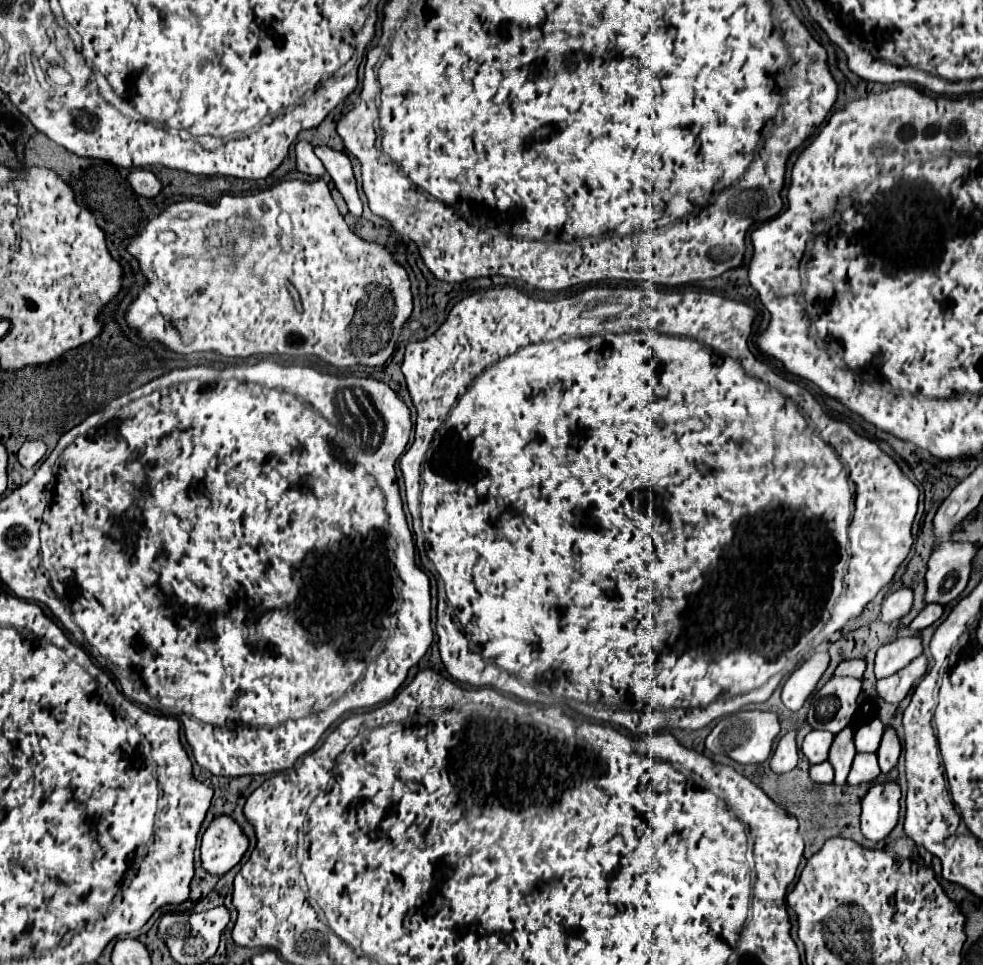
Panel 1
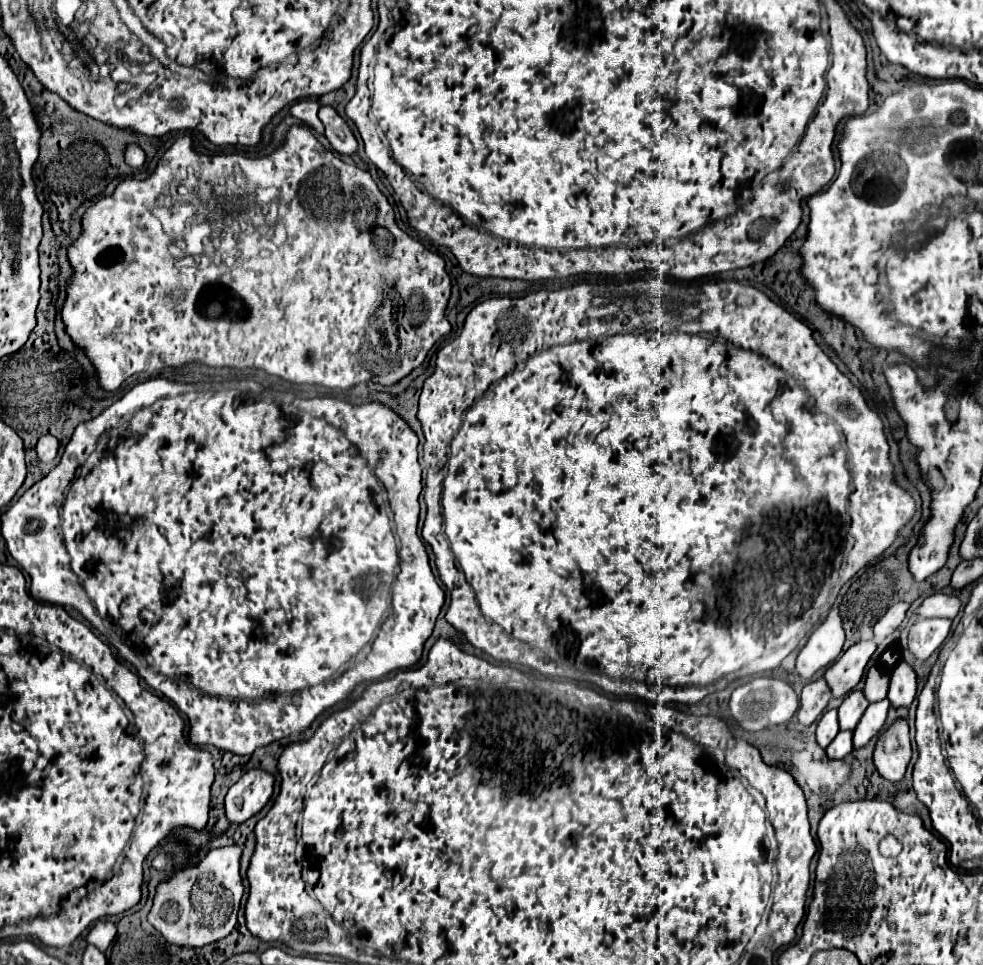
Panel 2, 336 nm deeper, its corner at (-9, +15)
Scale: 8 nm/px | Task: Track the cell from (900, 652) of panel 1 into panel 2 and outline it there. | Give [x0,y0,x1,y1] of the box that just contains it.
[917,592,959,620]

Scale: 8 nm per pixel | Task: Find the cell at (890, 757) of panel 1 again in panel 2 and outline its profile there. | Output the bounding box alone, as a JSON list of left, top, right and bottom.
[887,662,917,708]

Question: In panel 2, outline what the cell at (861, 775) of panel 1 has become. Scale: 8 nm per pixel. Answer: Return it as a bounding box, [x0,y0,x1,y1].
[853,700,889,748]

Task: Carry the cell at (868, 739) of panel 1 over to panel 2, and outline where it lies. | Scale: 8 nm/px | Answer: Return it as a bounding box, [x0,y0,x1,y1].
[863,666,889,702]

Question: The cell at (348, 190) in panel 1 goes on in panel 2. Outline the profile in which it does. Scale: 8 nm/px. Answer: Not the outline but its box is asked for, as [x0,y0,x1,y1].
[319,106,357,156]

